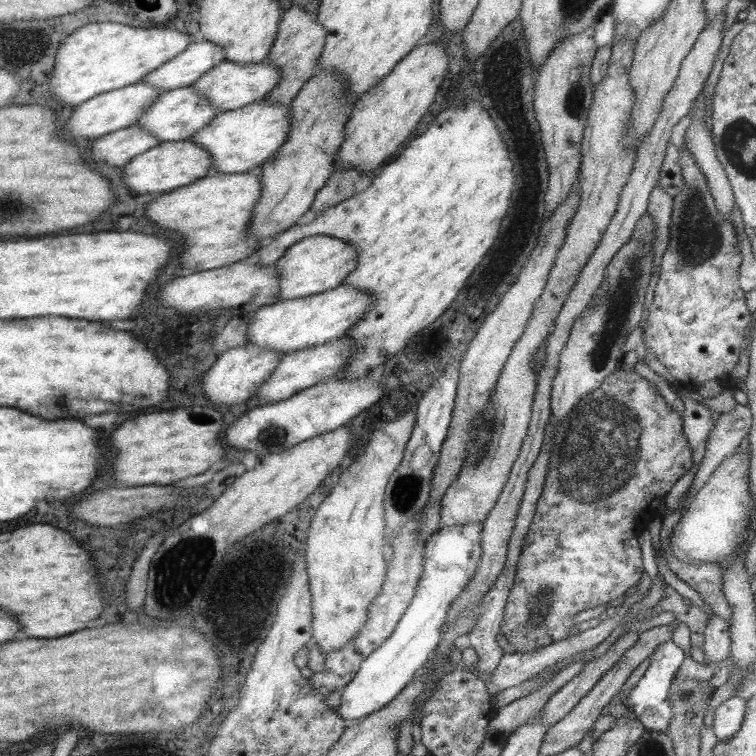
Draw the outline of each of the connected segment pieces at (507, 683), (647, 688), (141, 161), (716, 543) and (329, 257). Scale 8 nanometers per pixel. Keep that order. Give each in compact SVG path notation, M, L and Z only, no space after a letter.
M608 617L603 621L599 621L593 628L578 631L575 635L569 635L565 637L565 639L547 644L544 647L533 649L527 653L503 654L503 657L500 658L499 663L497 664L497 667L492 671L493 675L491 680L486 684L488 696L494 696L505 688L512 688L513 686L518 686L525 681L529 681L534 675L537 675L537 673L540 673L543 669L547 668L547 666L551 667L555 665L555 663L565 661L566 658L569 658L569 656L572 656L573 654L578 654L583 650L595 648L595 646L609 636L609 633L617 625L622 624L624 621L624 617Z
M672 641L662 642L659 646L655 646L653 653L649 656L649 666L639 681L631 690L629 690L628 696L626 696L626 702L624 702L626 709L631 711L640 722L644 731L649 733L659 732L667 733L669 718L671 718L671 708L668 704L668 692L671 686L671 680L674 674L681 666L683 662L683 651L677 647Z
M185 139L175 142L160 142L157 146L134 156L123 165L123 180L137 194L167 192L188 187L197 178L201 179L211 171L212 156L201 145Z
M739 447L725 457L716 472L705 485L691 497L685 507L685 513L671 529L669 550L681 562L719 562L729 558L736 551L737 542L748 524L749 510L753 506L753 498L749 495L748 483L749 451L741 451Z
M321 234L291 244L274 265L277 272L277 301L318 295L343 283L345 276L357 267L358 251L347 241Z

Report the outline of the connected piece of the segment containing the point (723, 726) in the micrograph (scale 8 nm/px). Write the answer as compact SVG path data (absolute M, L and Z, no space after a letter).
M731 696L725 702L721 702L713 710L713 734L719 742L724 742L733 737L733 734L740 728L742 715L746 701L737 696Z

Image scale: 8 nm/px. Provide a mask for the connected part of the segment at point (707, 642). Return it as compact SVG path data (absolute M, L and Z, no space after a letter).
M711 614L704 629L703 654L707 663L717 663L727 659L729 654L729 640L731 633L728 631L728 623L719 616Z

